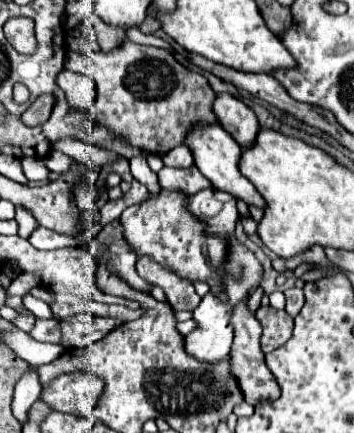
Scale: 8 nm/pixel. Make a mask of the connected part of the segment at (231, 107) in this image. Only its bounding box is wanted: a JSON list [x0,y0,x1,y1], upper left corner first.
[213,93,259,149]

